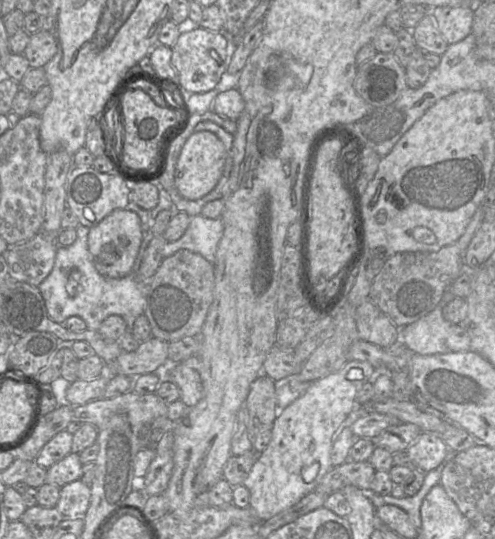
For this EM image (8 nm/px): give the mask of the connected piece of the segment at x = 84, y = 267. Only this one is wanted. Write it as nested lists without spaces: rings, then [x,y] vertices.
[[[129,201],[125,209],[138,215],[142,229],[142,242],[131,272],[119,279],[107,278],[99,274],[88,250],[87,241],[90,228],[80,224],[76,228],[76,240],[69,246],[58,247],[53,269],[38,286],[48,315],[54,322],[62,324],[67,318],[78,316],[84,320],[87,329],[97,331],[108,316],[119,315],[125,320],[128,330],[131,330],[135,320],[144,314],[149,285],[137,282],[136,272],[151,238],[161,235],[151,235],[152,222],[150,222],[149,211],[140,208],[132,201]]]

